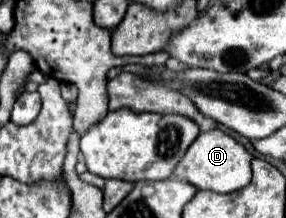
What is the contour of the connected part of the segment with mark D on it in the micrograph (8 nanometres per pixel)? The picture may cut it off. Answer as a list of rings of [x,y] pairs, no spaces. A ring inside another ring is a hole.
[[[215,128],[195,138],[195,142],[181,158],[181,162],[175,166],[173,176],[193,184],[197,190],[213,190],[219,194],[229,194],[251,182],[251,154],[229,134]]]

